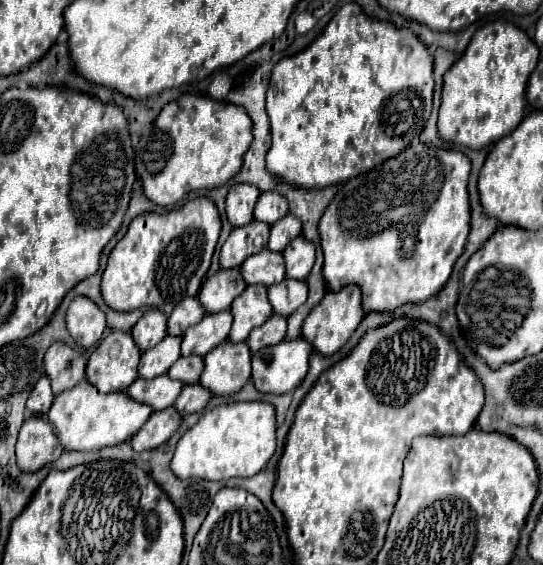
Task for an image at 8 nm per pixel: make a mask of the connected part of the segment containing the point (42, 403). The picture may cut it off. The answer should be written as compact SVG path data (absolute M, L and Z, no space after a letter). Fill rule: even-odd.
M42 376L38 380L38 384L34 386L34 390L30 392L28 402L26 402L26 408L32 414L46 416L46 412L52 406L52 400L54 400L54 392L52 392L52 386L50 386L50 378L48 376Z

